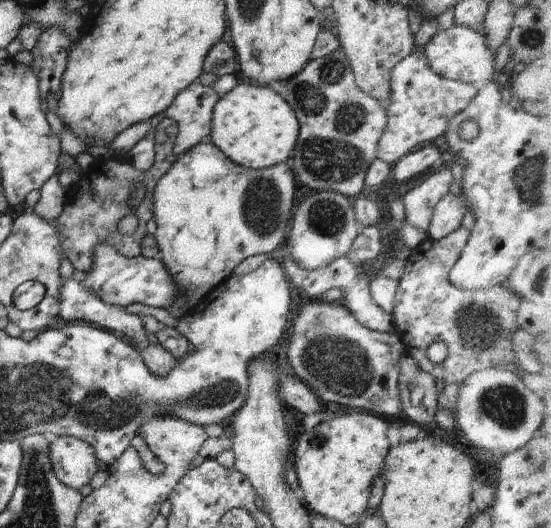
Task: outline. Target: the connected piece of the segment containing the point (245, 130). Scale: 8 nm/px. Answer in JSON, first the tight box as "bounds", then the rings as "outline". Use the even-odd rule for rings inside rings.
{"bounds":[208,84,299,170],"outline":[[[238,84],[216,102],[212,116],[212,131],[208,139],[235,164],[248,169],[263,170],[286,163],[298,141],[299,129],[298,120],[292,108],[283,100],[282,94],[277,94],[268,86]]]}

